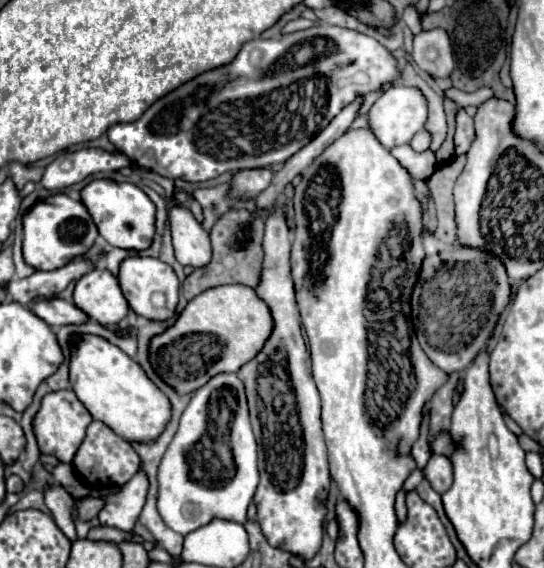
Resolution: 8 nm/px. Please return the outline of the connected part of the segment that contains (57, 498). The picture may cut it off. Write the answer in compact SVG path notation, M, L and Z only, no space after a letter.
M54 484L54 486L46 488L44 498L46 498L46 506L50 508L58 528L74 542L76 540L76 528L74 528L74 520L72 520L74 498L60 484Z

